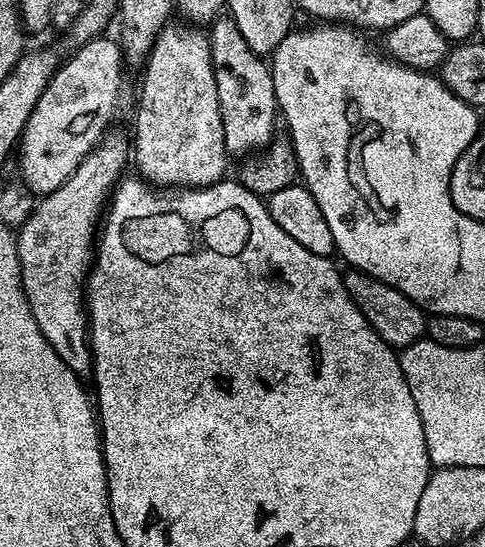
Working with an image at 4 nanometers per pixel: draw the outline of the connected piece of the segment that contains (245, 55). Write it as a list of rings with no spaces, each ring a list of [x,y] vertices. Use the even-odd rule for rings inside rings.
[[[220,17],[210,27],[209,37],[211,63],[217,80],[221,128],[225,132],[225,148],[231,156],[254,155],[268,146],[276,133],[277,107],[271,67],[260,55],[251,51],[249,44],[245,44],[241,32],[237,32],[237,24],[230,17]]]

